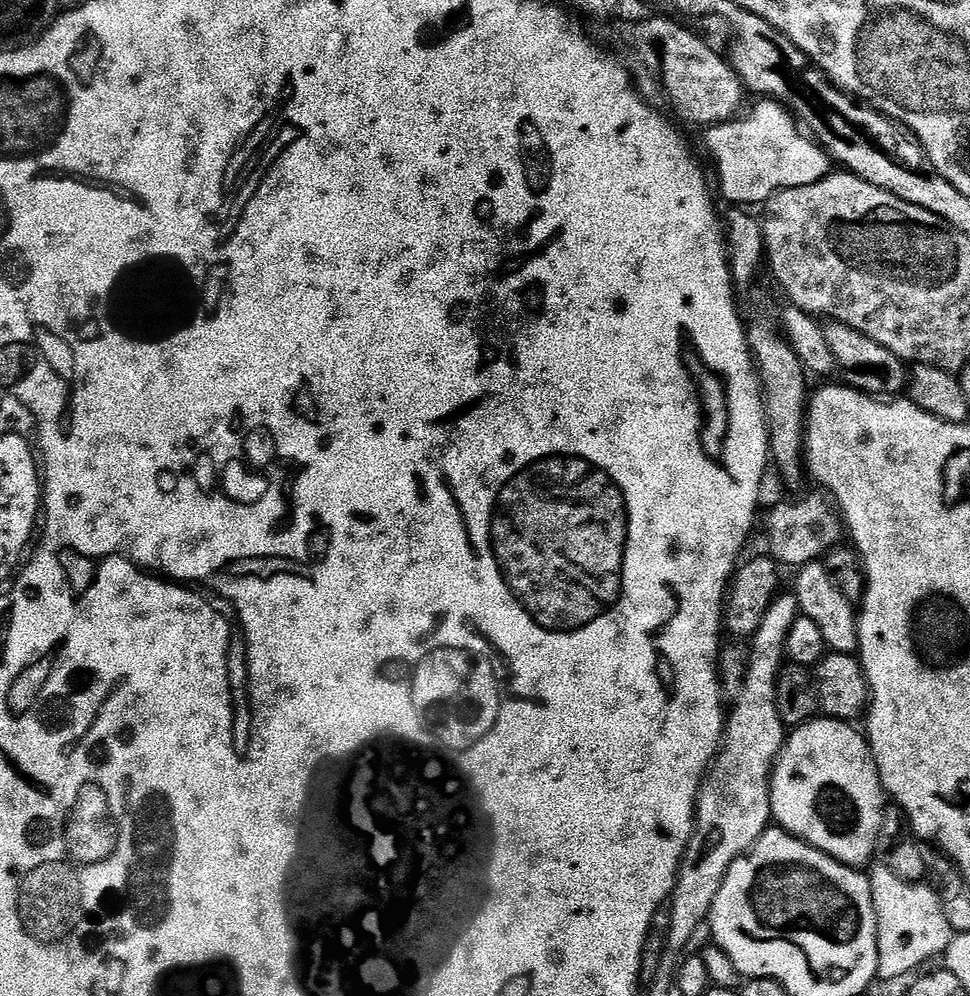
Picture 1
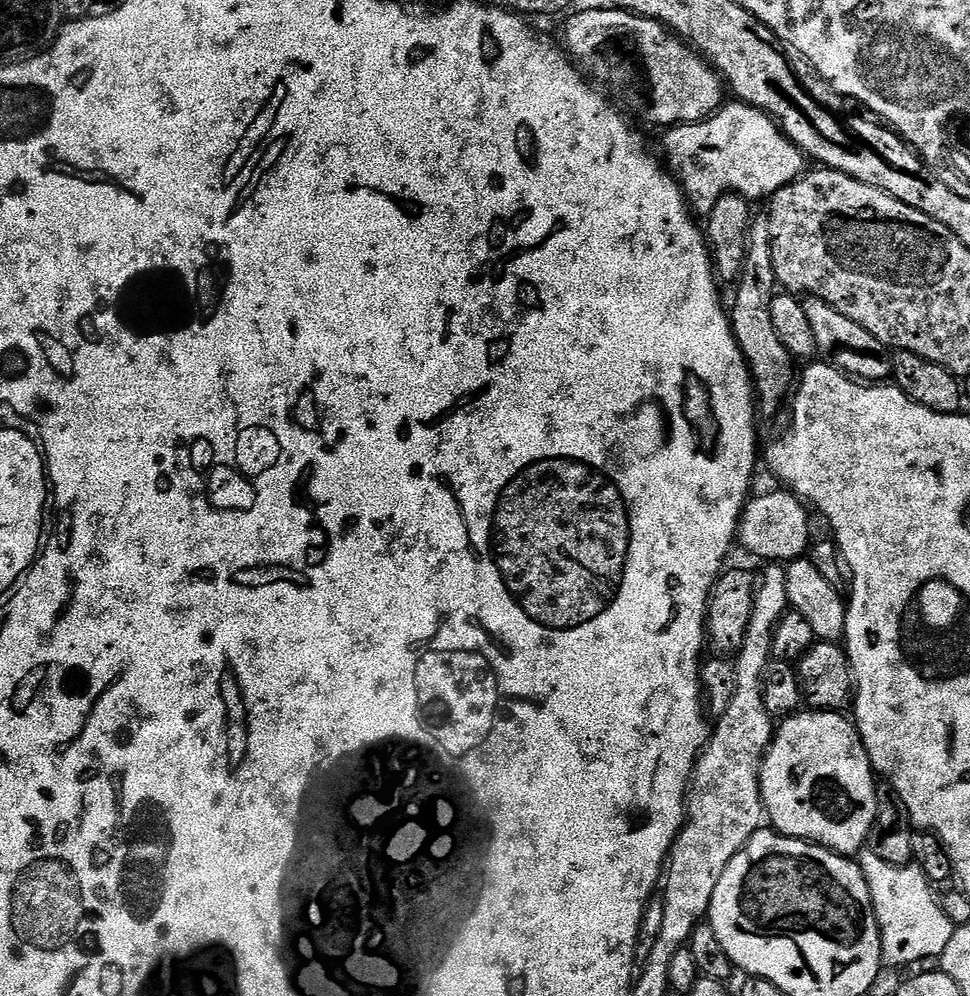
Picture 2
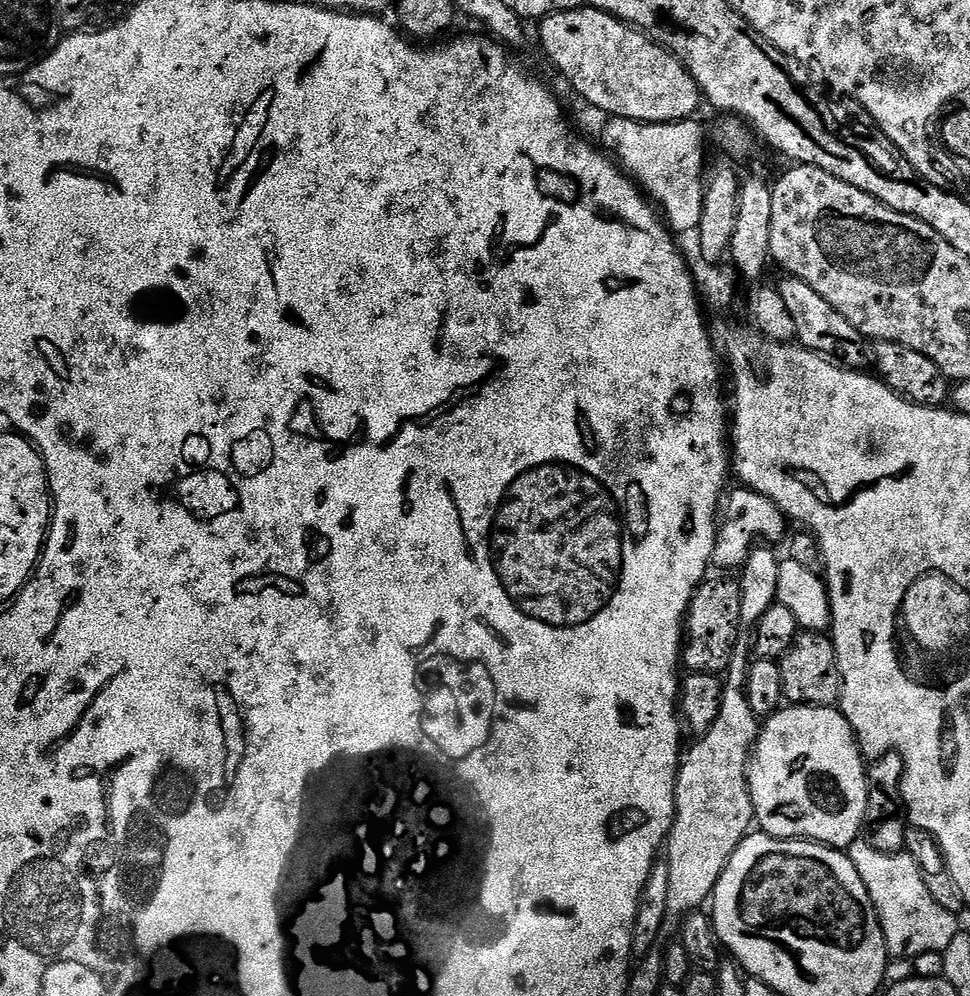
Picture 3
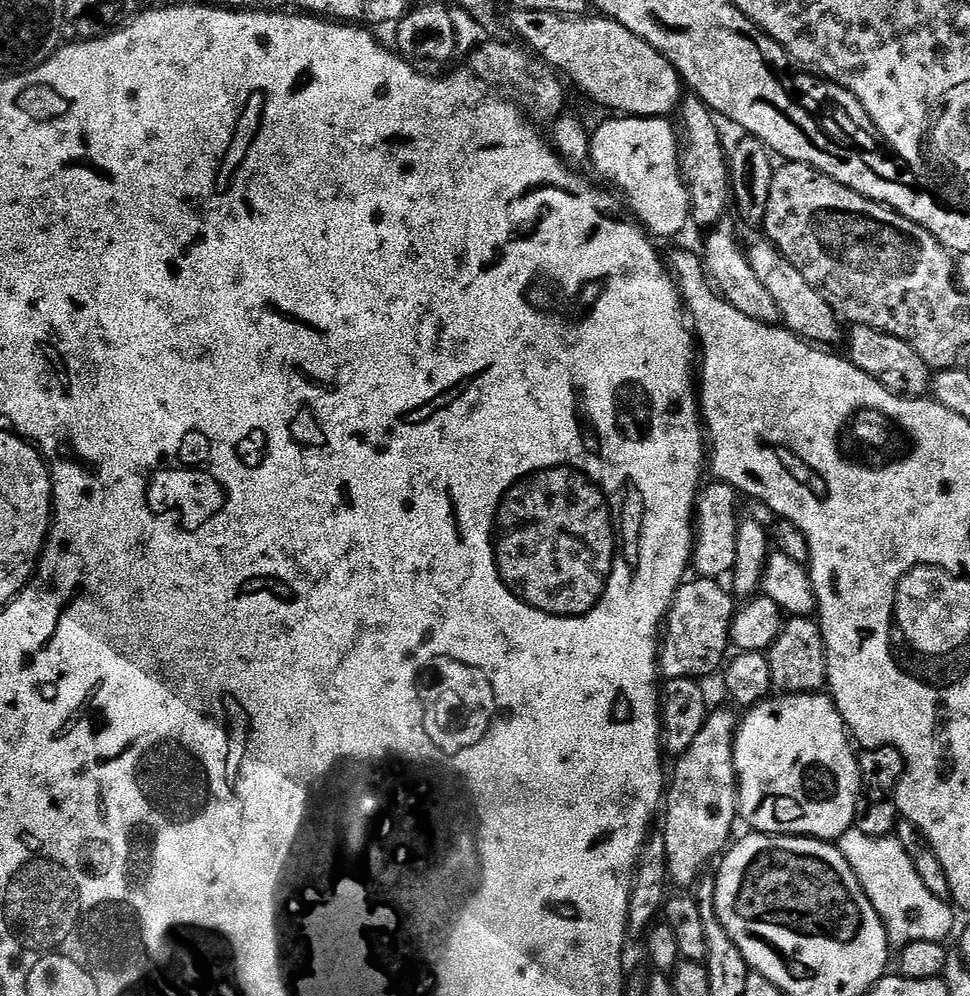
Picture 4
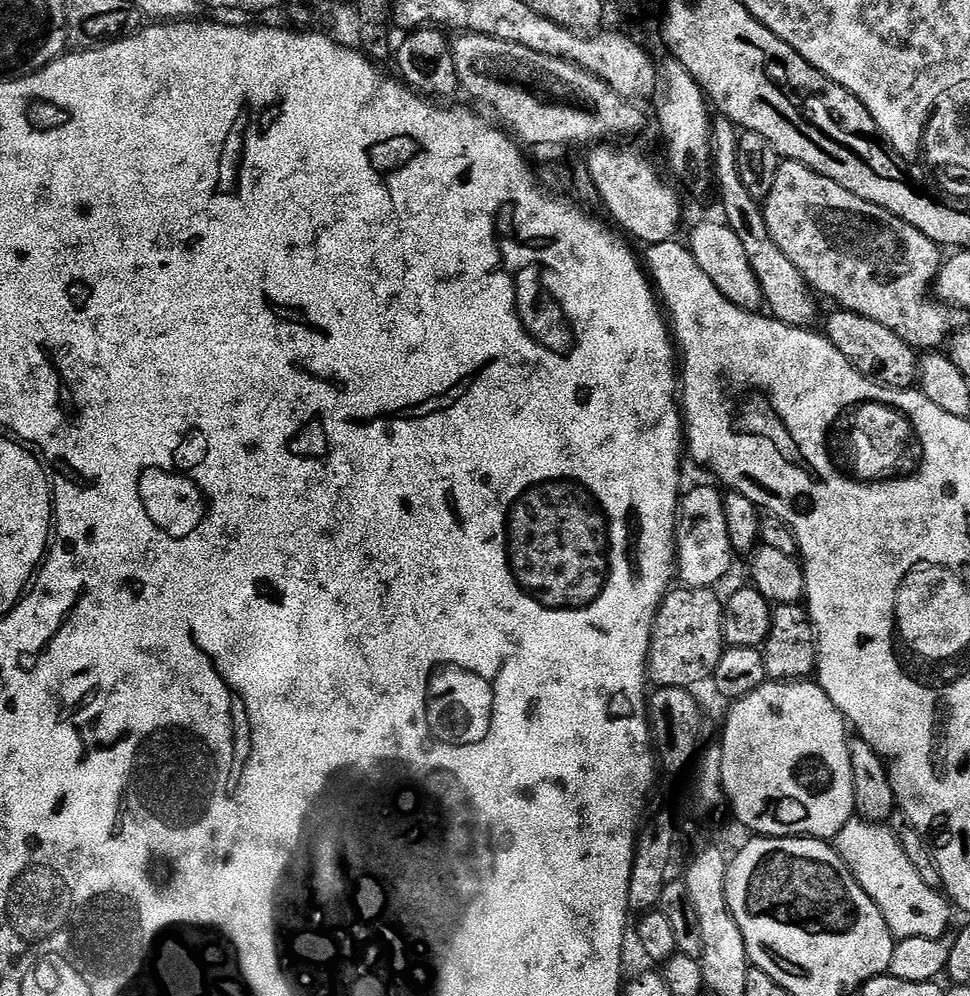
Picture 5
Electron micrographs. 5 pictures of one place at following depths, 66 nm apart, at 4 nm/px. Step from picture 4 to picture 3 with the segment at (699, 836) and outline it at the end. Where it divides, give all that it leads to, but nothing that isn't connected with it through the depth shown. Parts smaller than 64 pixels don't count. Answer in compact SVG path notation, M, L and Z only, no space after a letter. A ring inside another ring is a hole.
M739 654L731 657L730 668L733 668L733 672L727 673L728 684L726 680L718 700L716 717L713 718L708 731L697 739L700 741L689 752L687 749L683 753L680 768L676 771L676 817L666 841L666 861L669 866L667 915L672 918L683 917L709 903L724 867L728 865L728 859L732 857L740 841L749 835L754 824L752 799L748 793L748 761L758 735L758 716L753 712L748 695L744 692L749 663L749 657Z

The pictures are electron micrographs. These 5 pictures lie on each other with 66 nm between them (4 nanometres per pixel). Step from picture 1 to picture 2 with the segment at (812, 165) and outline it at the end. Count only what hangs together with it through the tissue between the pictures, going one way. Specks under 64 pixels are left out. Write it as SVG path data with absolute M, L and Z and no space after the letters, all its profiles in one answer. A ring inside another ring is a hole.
M728 102L705 120L696 124L677 124L665 132L668 132L664 136L667 167L683 188L691 211L700 218L707 218L714 202L718 202L726 194L742 196L749 202L767 201L778 190L793 184L806 172L806 157L800 147L790 142L767 114L749 104Z

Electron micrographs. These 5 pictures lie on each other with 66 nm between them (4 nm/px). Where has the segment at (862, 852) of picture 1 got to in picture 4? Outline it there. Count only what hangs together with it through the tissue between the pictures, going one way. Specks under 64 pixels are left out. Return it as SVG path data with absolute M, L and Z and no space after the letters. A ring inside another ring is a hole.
M776 694L761 700L743 715L736 734L736 783L738 812L748 819L749 829L767 832L769 836L811 836L813 840L839 841L856 823L856 796L858 800L862 785L860 761L857 753L852 753L853 741L835 703L824 694Z

